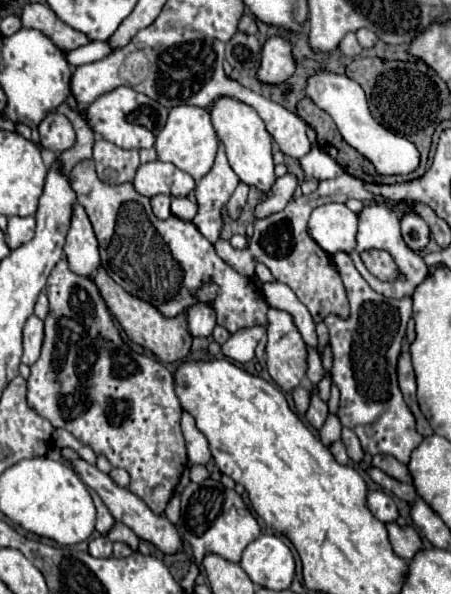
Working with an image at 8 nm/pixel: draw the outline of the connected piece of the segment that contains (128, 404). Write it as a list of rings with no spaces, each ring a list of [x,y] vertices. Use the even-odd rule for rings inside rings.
[[[61,258],[57,262],[57,266],[53,268],[53,272],[49,274],[47,278],[47,298],[49,298],[49,314],[45,318],[45,340],[43,340],[43,348],[41,348],[41,356],[39,360],[31,366],[31,376],[27,378],[27,402],[29,406],[39,414],[43,416],[45,420],[49,420],[55,428],[65,428],[67,432],[71,432],[81,444],[89,446],[95,454],[103,454],[111,466],[115,468],[125,468],[131,476],[131,484],[129,484],[129,490],[133,494],[137,494],[139,498],[145,500],[145,504],[155,512],[155,514],[163,514],[165,512],[165,506],[169,502],[169,498],[173,496],[175,492],[175,486],[187,466],[187,454],[185,454],[185,440],[183,440],[183,434],[181,434],[181,426],[179,426],[179,420],[181,420],[181,404],[175,396],[175,390],[173,390],[173,376],[171,372],[155,358],[149,358],[145,354],[139,354],[135,350],[131,350],[119,336],[119,330],[109,314],[109,308],[105,304],[105,300],[101,298],[101,292],[97,290],[95,282],[91,278],[85,278],[85,276],[79,276],[79,274],[73,274],[69,270],[69,264],[65,258]]]

